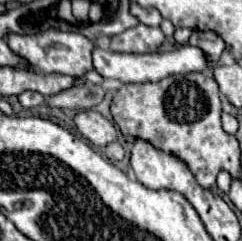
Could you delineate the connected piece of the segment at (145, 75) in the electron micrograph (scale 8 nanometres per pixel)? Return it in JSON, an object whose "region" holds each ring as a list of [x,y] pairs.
{"region":[[[182,45],[182,47],[176,47],[174,51],[168,51],[168,53],[148,53],[148,55],[112,53],[110,49],[102,49],[102,47],[94,49],[94,69],[102,77],[118,79],[122,83],[152,83],[152,81],[160,81],[168,75],[204,71],[208,67],[212,67],[212,63],[206,59],[206,53],[198,47],[192,47],[192,45]]]}

